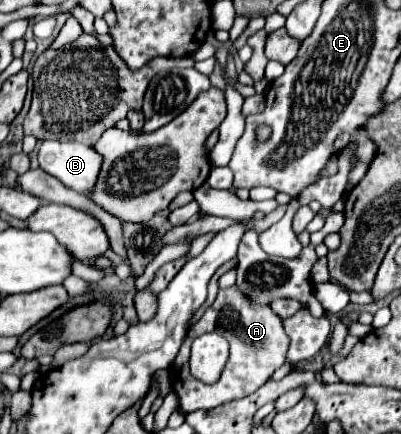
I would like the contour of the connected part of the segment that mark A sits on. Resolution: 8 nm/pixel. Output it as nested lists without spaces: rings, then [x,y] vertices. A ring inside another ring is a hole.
[[[229,287],[219,291],[215,303],[203,313],[203,317],[189,329],[175,361],[169,371],[169,379],[173,385],[173,391],[179,399],[179,409],[187,415],[197,409],[215,409],[219,405],[231,403],[235,399],[251,395],[255,389],[259,389],[263,383],[269,381],[269,377],[285,363],[285,355],[289,349],[289,337],[283,333],[281,319],[271,311],[271,307],[253,307],[239,297],[239,289]],[[203,333],[219,333],[229,341],[231,357],[227,361],[227,367],[223,369],[223,375],[217,383],[207,385],[199,379],[195,379],[189,371],[189,349],[193,339],[197,339]]]

